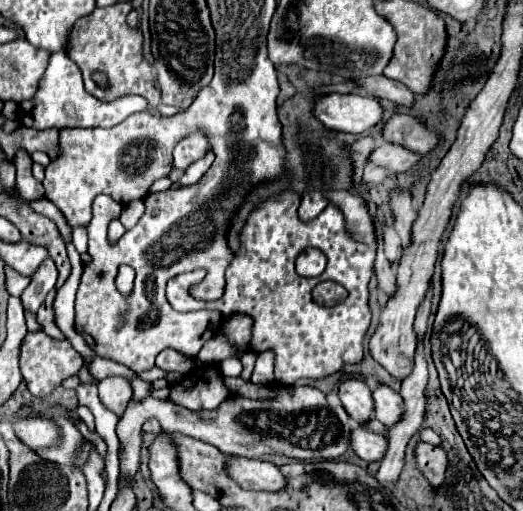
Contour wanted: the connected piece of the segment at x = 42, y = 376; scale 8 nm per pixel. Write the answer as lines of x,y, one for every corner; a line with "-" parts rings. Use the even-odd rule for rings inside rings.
29,331
21,343
19,367
23,373
23,381
27,383
27,387
33,395
43,397
43,395
51,393
65,377
75,375
81,369
81,363
83,363
81,355
73,349
73,345
67,339
59,341
59,339
45,335
43,331
35,331
35,333

